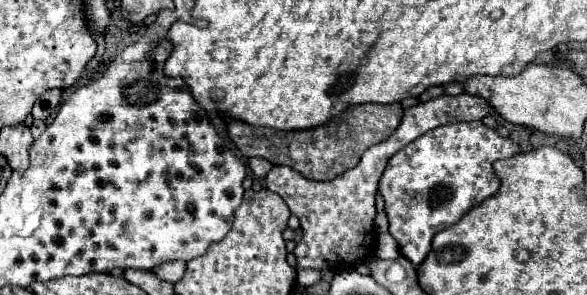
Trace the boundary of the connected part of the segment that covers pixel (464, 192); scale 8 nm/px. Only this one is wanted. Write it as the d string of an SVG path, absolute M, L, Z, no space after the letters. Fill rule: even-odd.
M481 121L441 125L397 151L379 181L379 193L385 199L389 233L397 239L401 255L417 267L429 253L435 233L459 221L471 207L499 189L493 163L517 153L517 143L501 137Z

